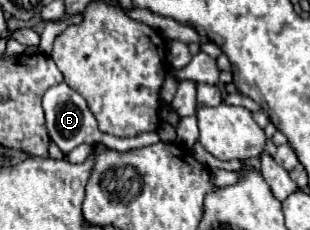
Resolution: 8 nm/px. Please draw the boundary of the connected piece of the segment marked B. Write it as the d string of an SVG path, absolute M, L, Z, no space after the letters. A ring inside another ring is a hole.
M60 82L60 84L52 86L52 88L48 88L48 92L44 94L42 106L44 106L44 114L46 114L48 134L64 154L68 154L72 148L76 148L76 146L80 146L84 142L108 142L108 138L104 134L100 134L96 118L92 116L84 96L80 96L68 84Z

